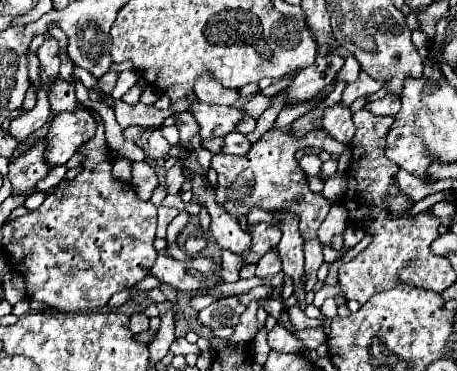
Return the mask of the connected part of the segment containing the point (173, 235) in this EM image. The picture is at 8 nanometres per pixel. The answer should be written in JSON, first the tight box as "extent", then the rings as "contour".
{"extent":[167,211,189,244],"contour":[[[185,211],[179,212],[178,216],[173,219],[173,221],[169,224],[167,228],[167,241],[169,244],[173,244],[176,242],[178,234],[186,225],[189,214]]]}

